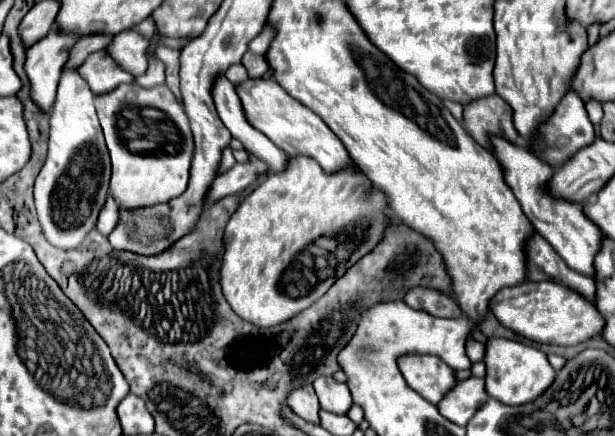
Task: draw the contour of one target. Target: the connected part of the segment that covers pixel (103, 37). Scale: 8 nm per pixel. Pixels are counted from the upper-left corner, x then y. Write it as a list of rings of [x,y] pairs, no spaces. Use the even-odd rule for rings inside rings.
[[[94,33],[94,35],[84,35],[70,51],[70,59],[66,67],[78,67],[84,63],[84,59],[92,53],[92,51],[102,51],[108,47],[108,43],[112,41],[112,35],[106,33]]]

